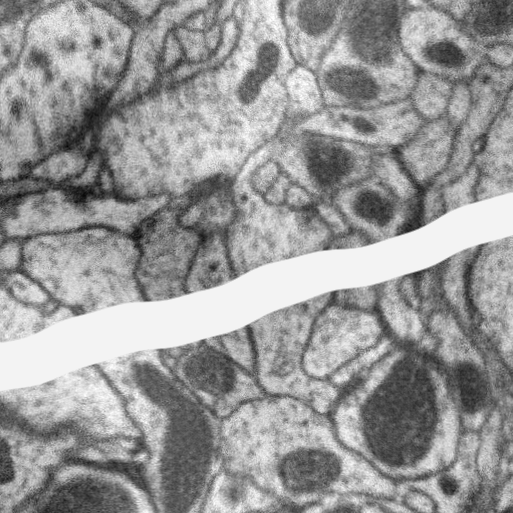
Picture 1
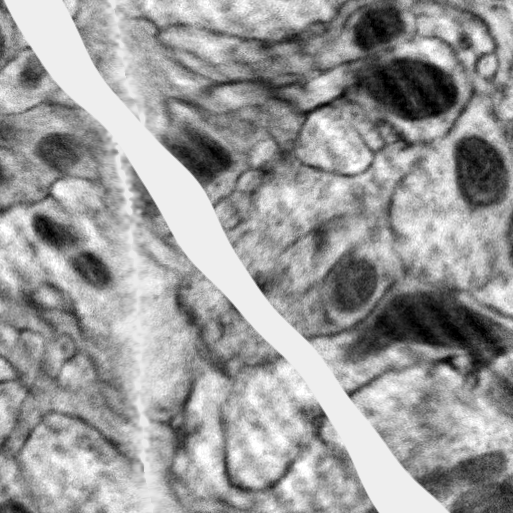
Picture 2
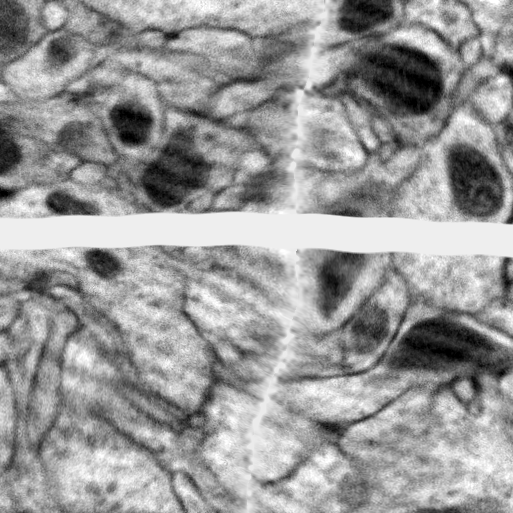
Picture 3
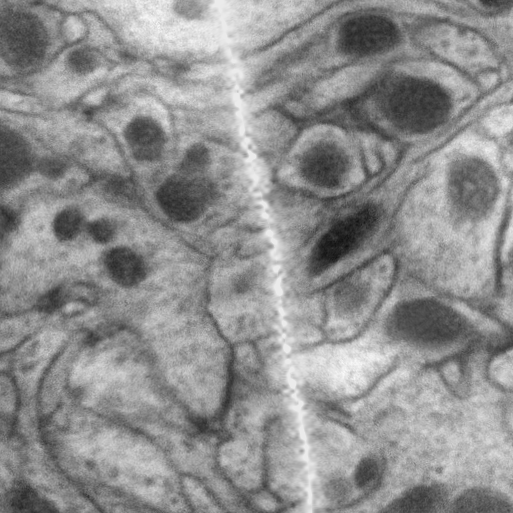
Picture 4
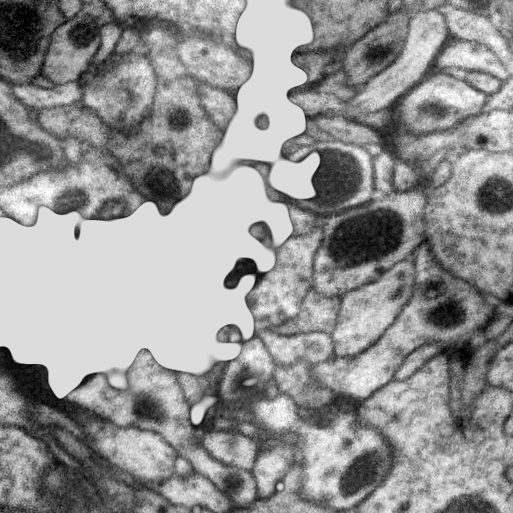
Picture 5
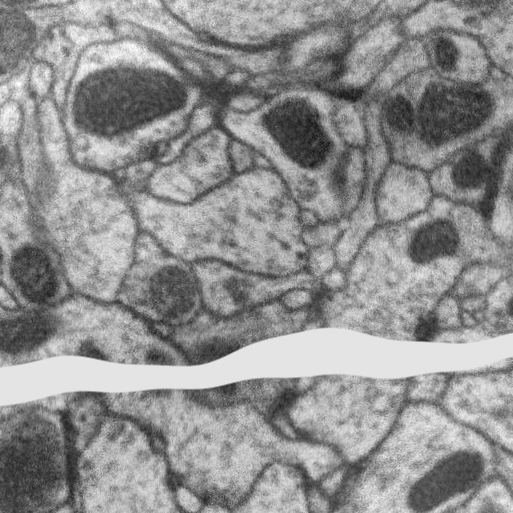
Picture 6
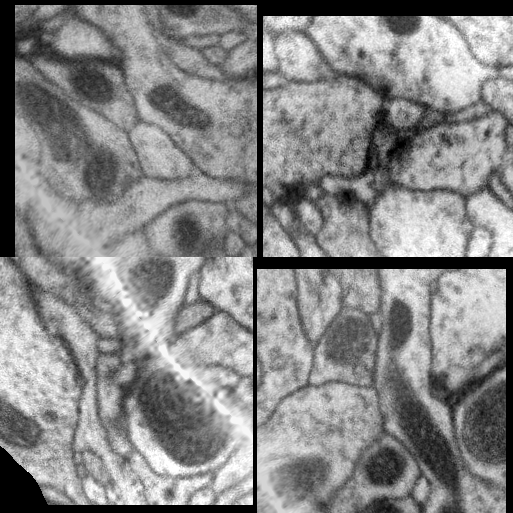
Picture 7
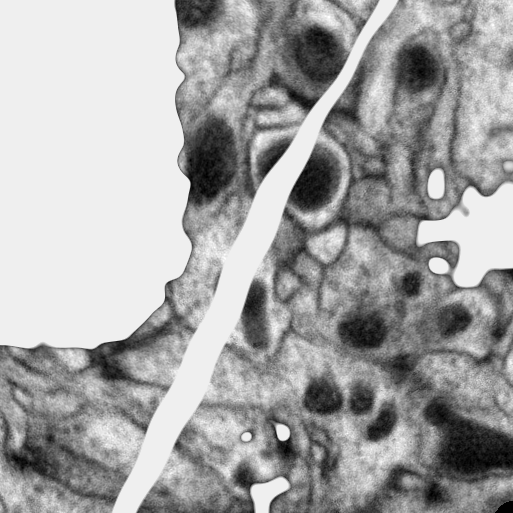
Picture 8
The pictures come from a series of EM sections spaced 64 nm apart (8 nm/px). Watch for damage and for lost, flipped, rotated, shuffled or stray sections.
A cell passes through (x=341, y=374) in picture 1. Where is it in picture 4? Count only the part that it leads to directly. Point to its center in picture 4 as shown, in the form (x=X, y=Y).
(x=368, y=141)

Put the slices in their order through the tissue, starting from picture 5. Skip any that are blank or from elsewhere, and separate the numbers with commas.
5, 8, 4, 3, 2, 1, 7, 6

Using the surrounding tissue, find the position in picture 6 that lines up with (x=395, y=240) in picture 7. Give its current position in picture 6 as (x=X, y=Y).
(x=228, y=419)

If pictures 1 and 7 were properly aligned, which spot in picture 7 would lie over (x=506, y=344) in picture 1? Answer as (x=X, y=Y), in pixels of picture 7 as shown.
(x=69, y=412)

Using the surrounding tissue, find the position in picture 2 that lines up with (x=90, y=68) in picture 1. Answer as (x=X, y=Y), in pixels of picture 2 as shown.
(x=81, y=454)

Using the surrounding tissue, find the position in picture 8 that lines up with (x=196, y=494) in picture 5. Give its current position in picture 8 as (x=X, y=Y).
(x=42, y=394)

